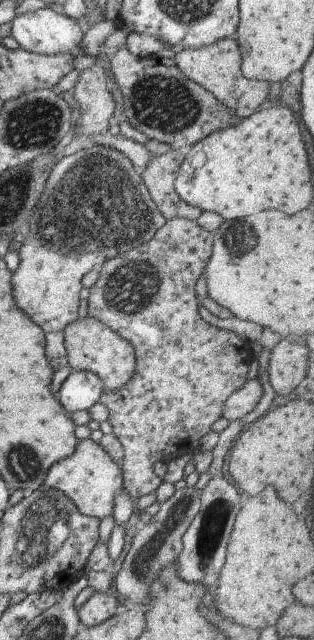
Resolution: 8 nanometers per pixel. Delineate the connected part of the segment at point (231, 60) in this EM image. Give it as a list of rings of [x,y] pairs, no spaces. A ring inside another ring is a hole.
[[[221,38],[213,44],[197,49],[176,50],[172,59],[175,67],[183,76],[187,76],[191,82],[199,84],[206,92],[215,96],[221,104],[225,104],[230,111],[235,112],[235,116],[249,116],[253,110],[265,105],[269,84],[263,80],[245,79],[240,72],[239,62],[241,62],[240,48],[235,38]]]

